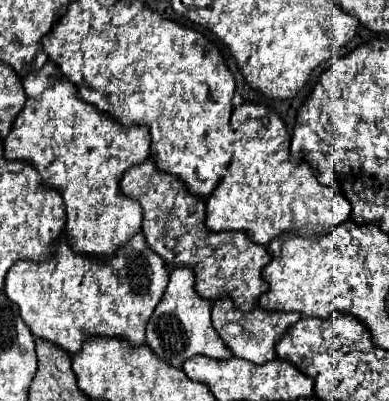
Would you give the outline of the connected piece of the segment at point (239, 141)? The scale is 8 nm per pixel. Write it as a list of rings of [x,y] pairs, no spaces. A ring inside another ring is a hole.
[[[244,103],[234,109],[230,125],[234,131],[234,155],[218,187],[206,201],[208,231],[244,231],[252,243],[268,245],[274,237],[280,237],[282,233],[314,237],[324,231],[332,231],[350,219],[350,203],[340,187],[320,185],[306,163],[290,163],[290,137],[282,119],[274,111],[266,109],[264,105]]]

